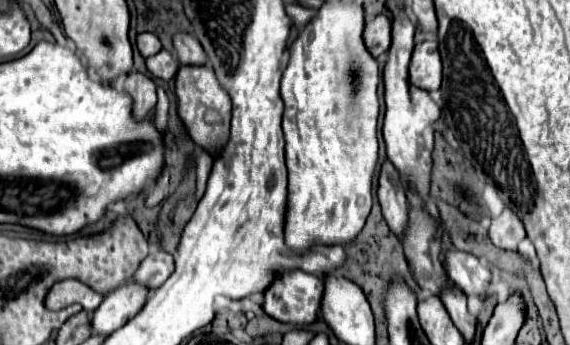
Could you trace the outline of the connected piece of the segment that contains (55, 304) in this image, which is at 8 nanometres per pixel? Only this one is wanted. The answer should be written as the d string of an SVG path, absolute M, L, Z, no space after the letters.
M64 280L64 282L58 282L50 288L48 296L46 296L46 306L50 310L60 310L68 304L82 304L82 308L86 312L94 312L100 302L102 302L102 294L94 292L90 286L82 284L80 280Z

